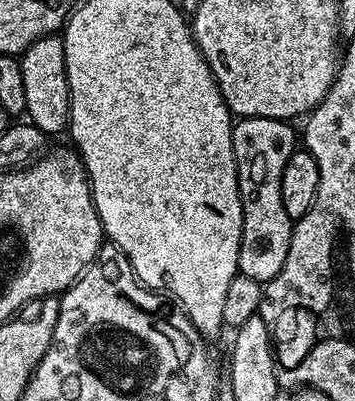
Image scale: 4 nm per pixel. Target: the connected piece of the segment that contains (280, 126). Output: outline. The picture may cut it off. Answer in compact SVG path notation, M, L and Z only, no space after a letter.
M244 117L234 125L234 158L238 168L238 190L242 200L242 238L238 271L263 283L272 280L288 259L288 247L294 234L294 225L288 211L284 211L284 199L280 199L280 175L284 175L284 163L294 154L294 129L290 121L277 121L271 117Z

